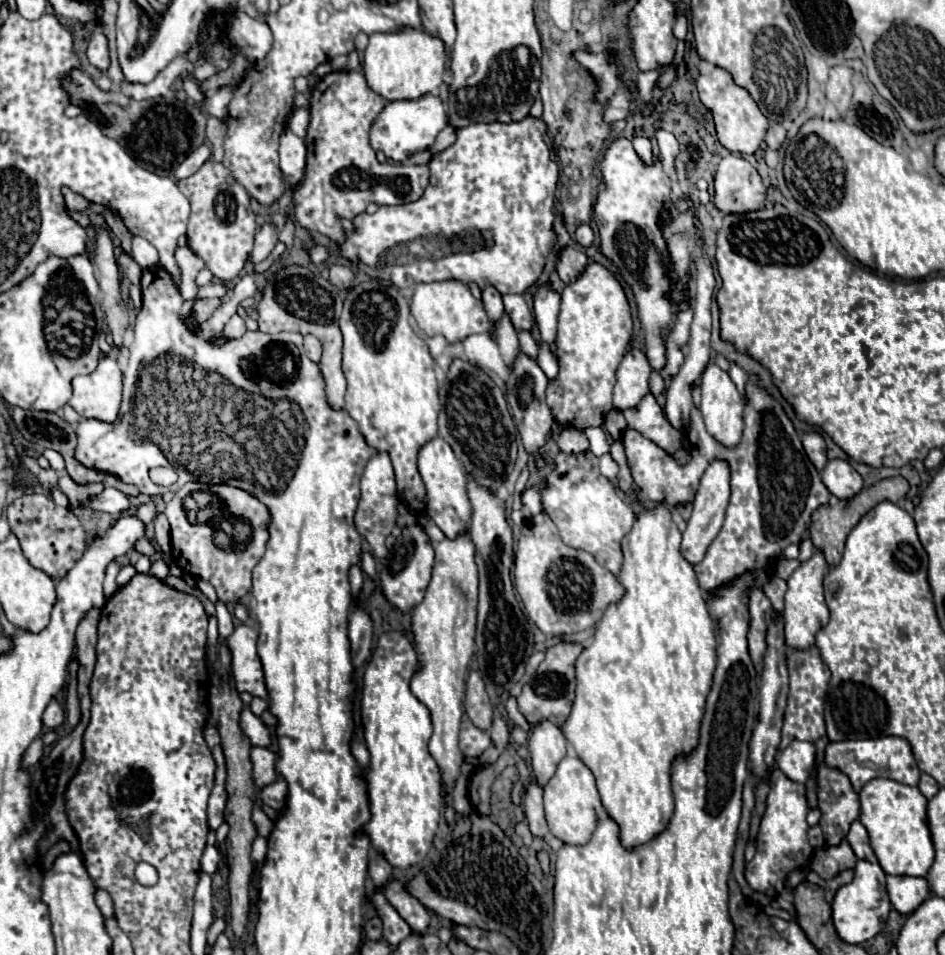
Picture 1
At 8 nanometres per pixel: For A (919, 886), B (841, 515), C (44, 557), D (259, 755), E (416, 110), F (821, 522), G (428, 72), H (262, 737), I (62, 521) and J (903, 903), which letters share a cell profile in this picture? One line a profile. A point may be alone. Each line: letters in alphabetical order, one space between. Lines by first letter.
A J
B F
C I
D
E
G
H

